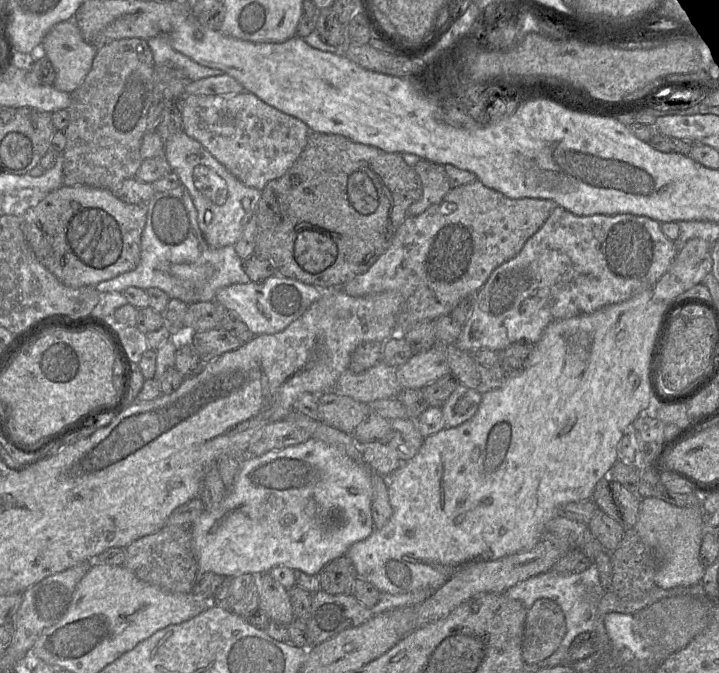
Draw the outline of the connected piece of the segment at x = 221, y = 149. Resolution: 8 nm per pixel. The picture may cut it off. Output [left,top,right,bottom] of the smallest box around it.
[182,91,310,191]

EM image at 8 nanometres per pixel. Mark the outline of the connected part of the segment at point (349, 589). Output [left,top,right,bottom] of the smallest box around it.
[318,554,358,595]

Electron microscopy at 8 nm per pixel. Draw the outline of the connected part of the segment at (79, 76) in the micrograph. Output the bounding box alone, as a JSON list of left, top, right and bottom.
[40,19,97,93]

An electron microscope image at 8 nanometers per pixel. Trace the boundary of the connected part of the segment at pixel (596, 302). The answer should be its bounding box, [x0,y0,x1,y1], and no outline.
[452,205,678,352]

